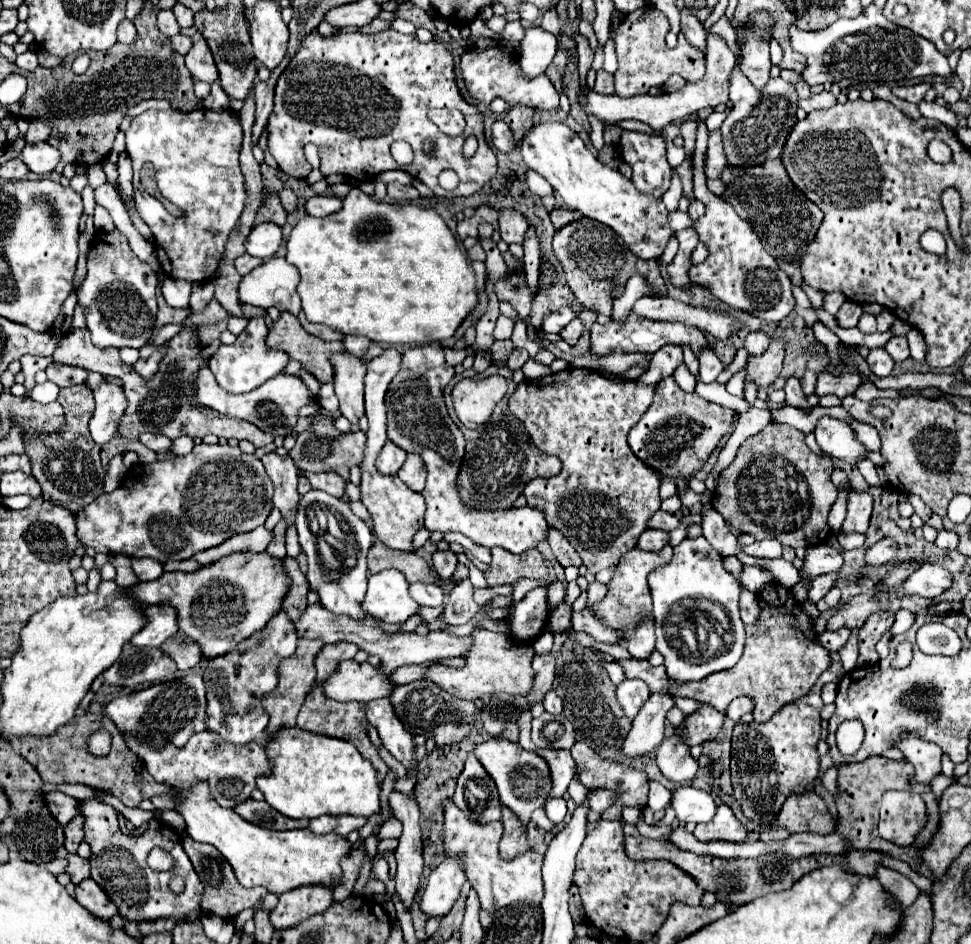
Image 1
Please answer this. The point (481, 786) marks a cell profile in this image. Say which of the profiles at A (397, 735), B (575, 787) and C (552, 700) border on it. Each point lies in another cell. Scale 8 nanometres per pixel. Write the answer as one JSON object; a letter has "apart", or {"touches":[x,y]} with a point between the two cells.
{"A":"apart","B":"apart","C":"apart"}

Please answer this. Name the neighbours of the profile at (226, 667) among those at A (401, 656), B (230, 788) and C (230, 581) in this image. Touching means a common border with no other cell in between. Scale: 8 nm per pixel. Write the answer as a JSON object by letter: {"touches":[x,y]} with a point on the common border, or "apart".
{"A":{"touches":[296,629]},"B":{"touches":[230,741]},"C":{"touches":[247,638]}}

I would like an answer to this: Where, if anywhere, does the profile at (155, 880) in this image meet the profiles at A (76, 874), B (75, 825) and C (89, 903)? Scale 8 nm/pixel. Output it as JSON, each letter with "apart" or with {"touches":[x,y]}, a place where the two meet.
{"A":{"touches":[90,867]},"B":{"touches":[83,826]},"C":{"touches":[104,893]}}

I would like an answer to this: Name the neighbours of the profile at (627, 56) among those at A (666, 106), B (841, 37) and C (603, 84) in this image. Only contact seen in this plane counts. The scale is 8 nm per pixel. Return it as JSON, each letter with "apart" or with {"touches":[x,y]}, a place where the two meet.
{"A":{"touches":[705,69]},"B":"apart","C":{"touches":[614,82]}}

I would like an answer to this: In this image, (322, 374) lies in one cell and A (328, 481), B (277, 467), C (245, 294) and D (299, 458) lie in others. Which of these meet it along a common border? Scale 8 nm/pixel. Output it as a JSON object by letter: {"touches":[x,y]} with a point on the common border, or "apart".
{"A":"apart","B":"apart","C":{"touches":[289,314]},"D":"apart"}

